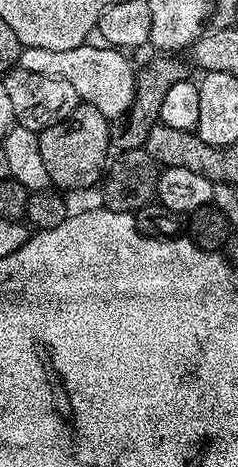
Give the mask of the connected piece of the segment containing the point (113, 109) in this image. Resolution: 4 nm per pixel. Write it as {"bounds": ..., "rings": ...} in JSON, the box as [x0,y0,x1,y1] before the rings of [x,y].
{"bounds":[19,45,137,121],"rings":[[[86,45],[75,49],[63,49],[63,53],[27,47],[22,50],[19,65],[23,69],[31,69],[31,73],[43,73],[68,81],[75,89],[78,100],[99,109],[99,113],[103,113],[105,119],[117,121],[128,112],[137,88],[135,67],[121,55],[124,54],[115,47],[95,49],[91,45]]]}

